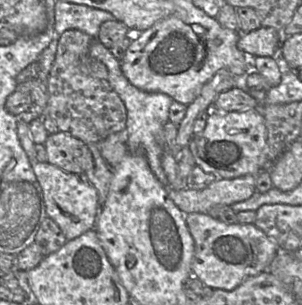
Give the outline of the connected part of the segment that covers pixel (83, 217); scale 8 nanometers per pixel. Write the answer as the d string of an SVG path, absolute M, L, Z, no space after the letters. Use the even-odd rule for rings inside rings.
M19 119L17 125L17 135L41 186L47 216L56 222L67 240L75 239L83 233L94 229L100 206L97 191L85 173L68 173L48 162L39 162L36 157L35 144L31 138L29 125L21 119Z

